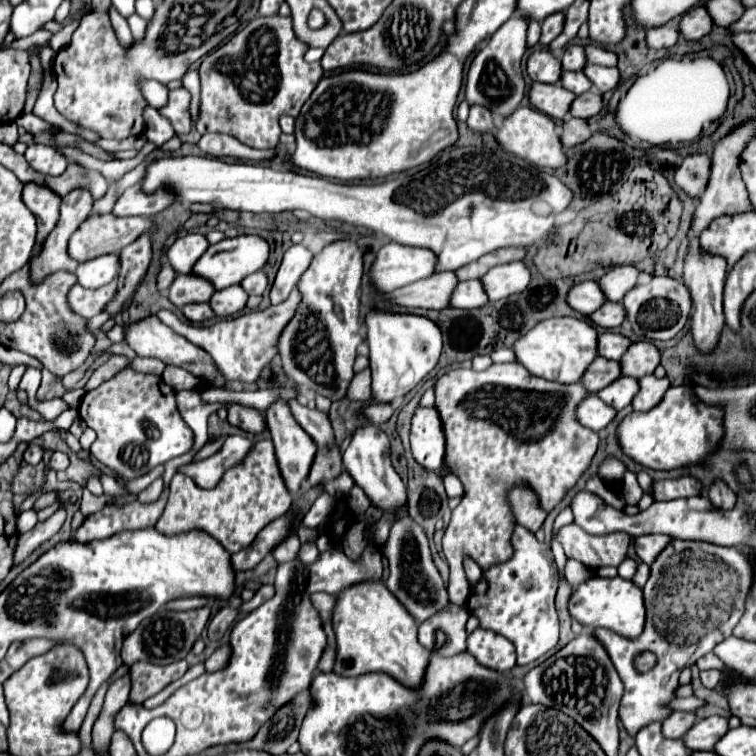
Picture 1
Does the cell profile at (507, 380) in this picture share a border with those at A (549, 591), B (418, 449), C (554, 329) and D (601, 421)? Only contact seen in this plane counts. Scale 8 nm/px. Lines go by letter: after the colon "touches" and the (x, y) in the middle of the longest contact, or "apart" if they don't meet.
A: touches (510, 545)
B: touches (443, 434)
C: touches (544, 378)
D: touches (577, 416)

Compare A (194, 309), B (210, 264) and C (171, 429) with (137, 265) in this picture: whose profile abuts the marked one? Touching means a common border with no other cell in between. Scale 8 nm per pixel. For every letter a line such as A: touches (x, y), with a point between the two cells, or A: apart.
A: apart
B: apart
C: apart

